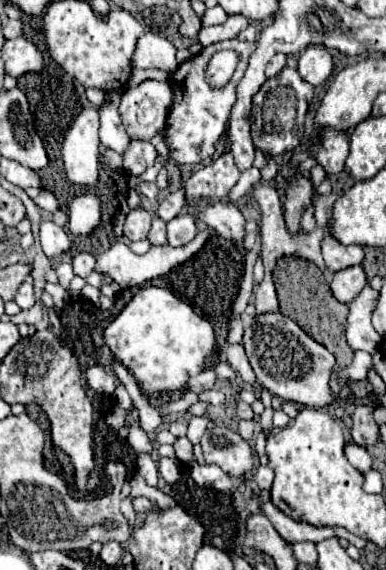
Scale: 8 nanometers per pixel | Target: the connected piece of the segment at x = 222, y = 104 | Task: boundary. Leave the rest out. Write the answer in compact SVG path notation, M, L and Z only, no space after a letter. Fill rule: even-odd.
M221 41L215 45L203 47L201 53L183 61L177 67L175 75L169 77L169 85L173 89L173 103L171 103L169 113L167 113L163 141L169 149L169 157L175 159L179 165L197 165L197 163L203 163L203 161L213 157L215 145L227 129L231 109L237 101L237 95L235 95L237 85L247 69L247 59L253 51L255 51L255 43L249 43L249 41ZM219 49L235 49L235 51L239 51L241 59L237 63L237 69L235 69L231 81L223 89L215 91L205 83L205 67L207 67L209 57Z

